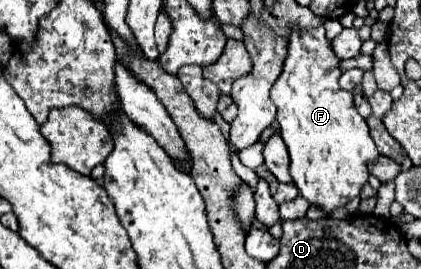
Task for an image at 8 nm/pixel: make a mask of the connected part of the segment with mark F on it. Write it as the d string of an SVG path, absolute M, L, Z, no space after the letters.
M317 26L313 30L293 30L289 36L289 54L283 72L271 88L271 100L277 106L279 132L291 158L291 178L299 188L299 194L325 216L331 216L333 210L343 208L349 200L361 194L363 186L369 182L369 162L381 156L369 136L365 118L361 118L353 106L353 94L339 88L339 76L339 58L333 54L331 44L325 38L325 28Z

